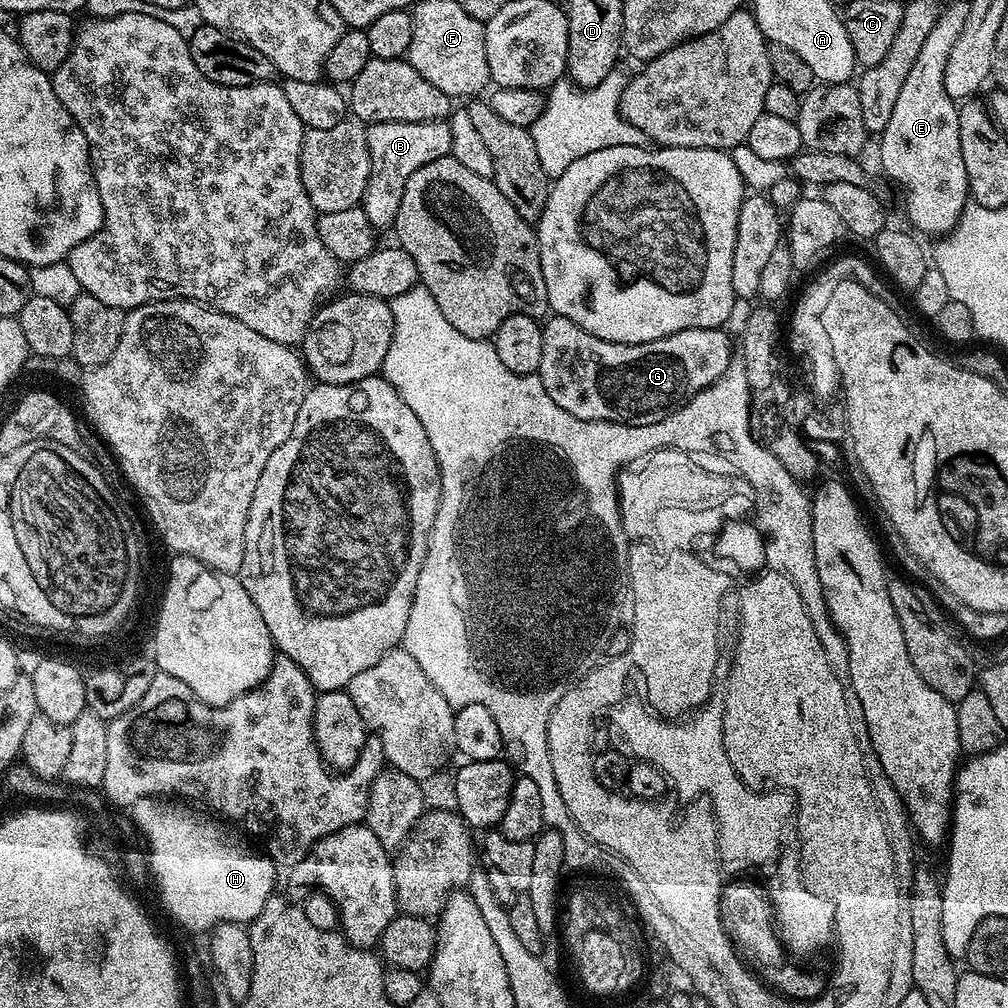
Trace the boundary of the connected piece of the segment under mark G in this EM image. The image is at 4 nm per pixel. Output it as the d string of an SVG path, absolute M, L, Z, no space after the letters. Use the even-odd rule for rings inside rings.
M549 315L542 327L542 362L538 373L542 386L566 414L583 420L605 420L611 424L662 422L662 418L677 412L694 394L722 378L734 358L733 341L720 328L687 328L650 342L615 344L582 330L582 326L565 316Z

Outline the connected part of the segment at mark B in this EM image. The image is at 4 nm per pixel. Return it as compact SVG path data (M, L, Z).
M443 120L434 122L382 122L367 125L370 166L362 207L376 230L391 229L398 218L398 206L406 186L406 178L426 162L449 155L452 151L450 126Z

